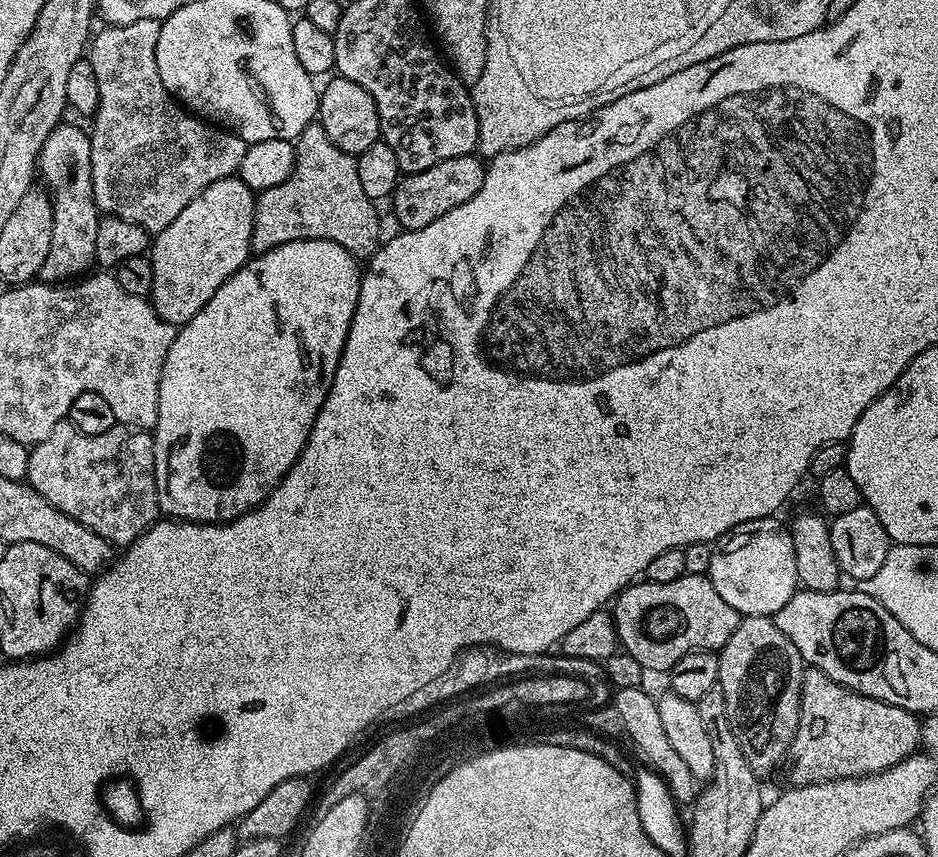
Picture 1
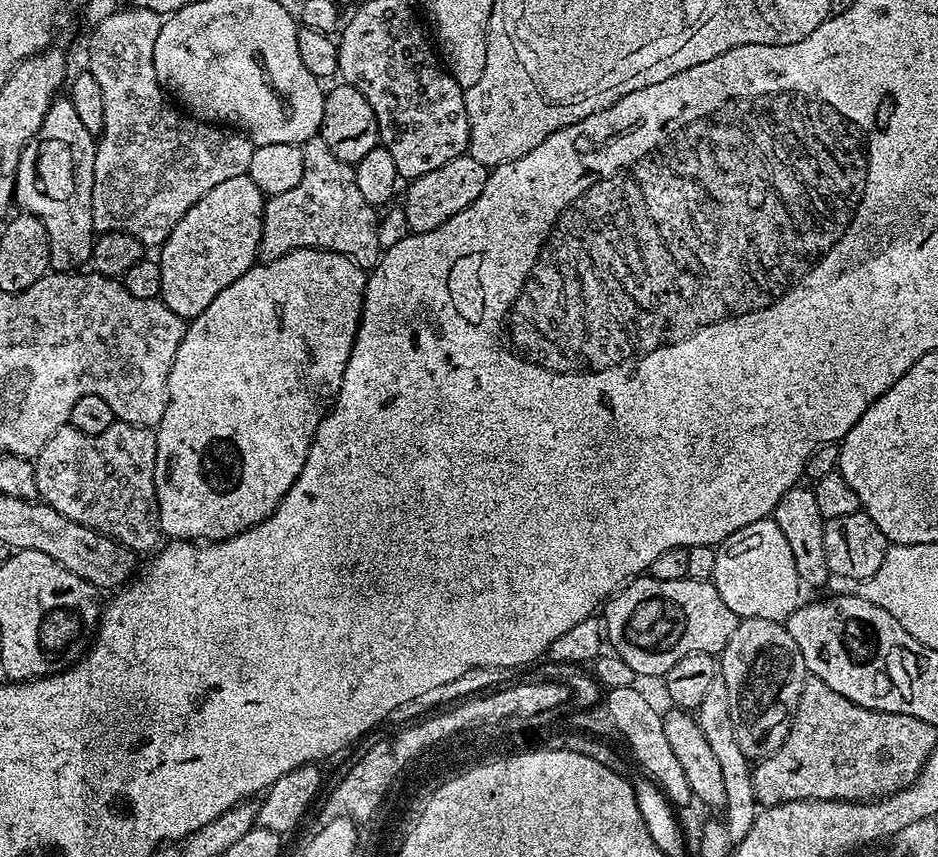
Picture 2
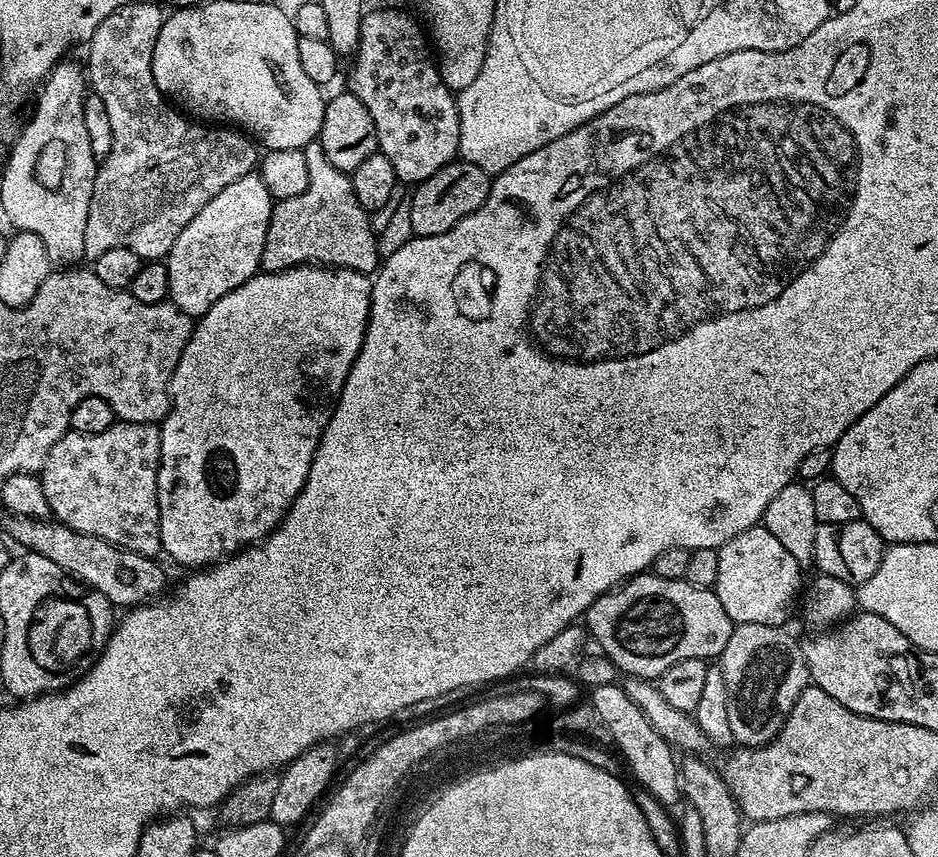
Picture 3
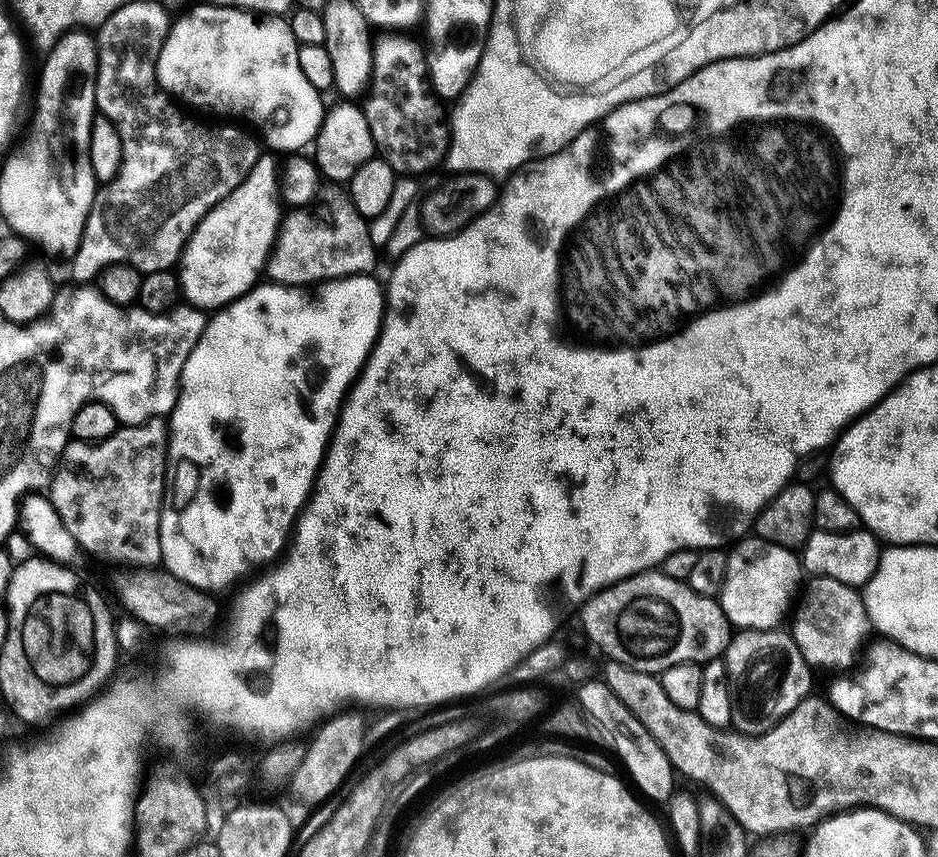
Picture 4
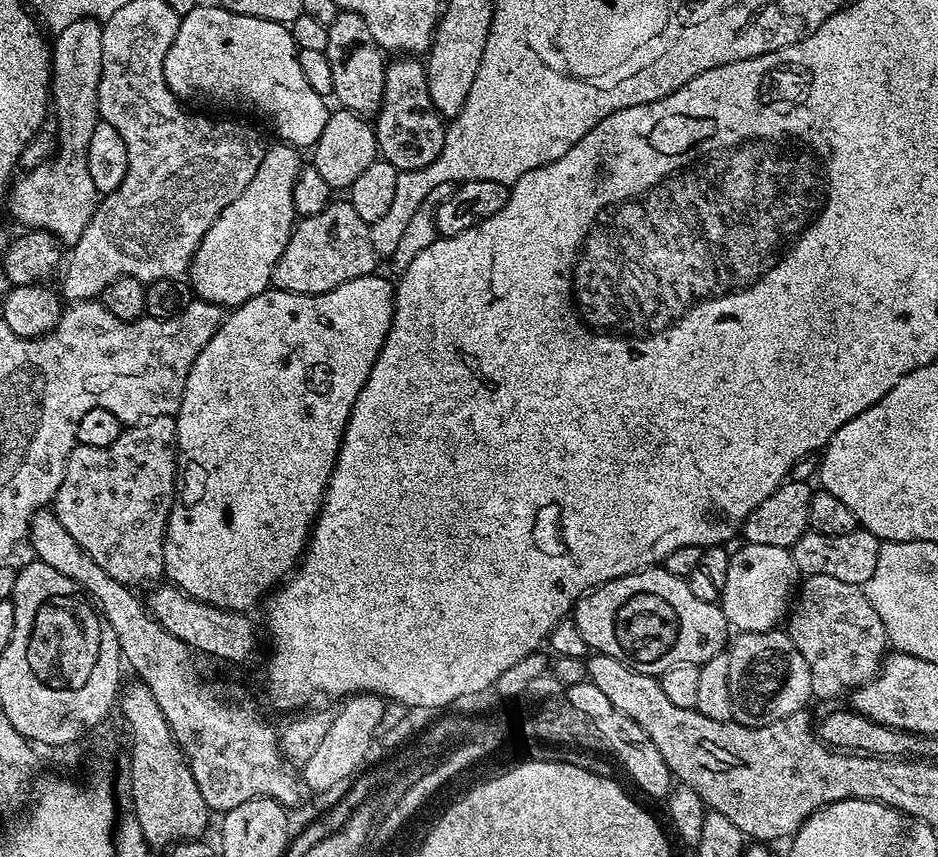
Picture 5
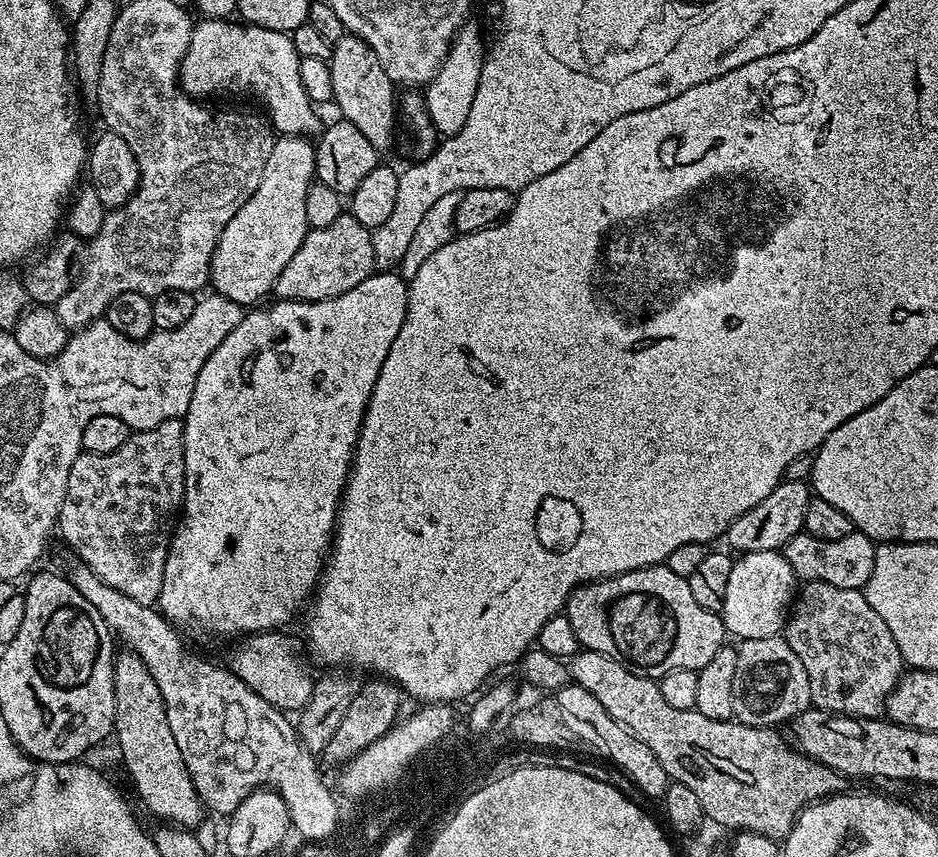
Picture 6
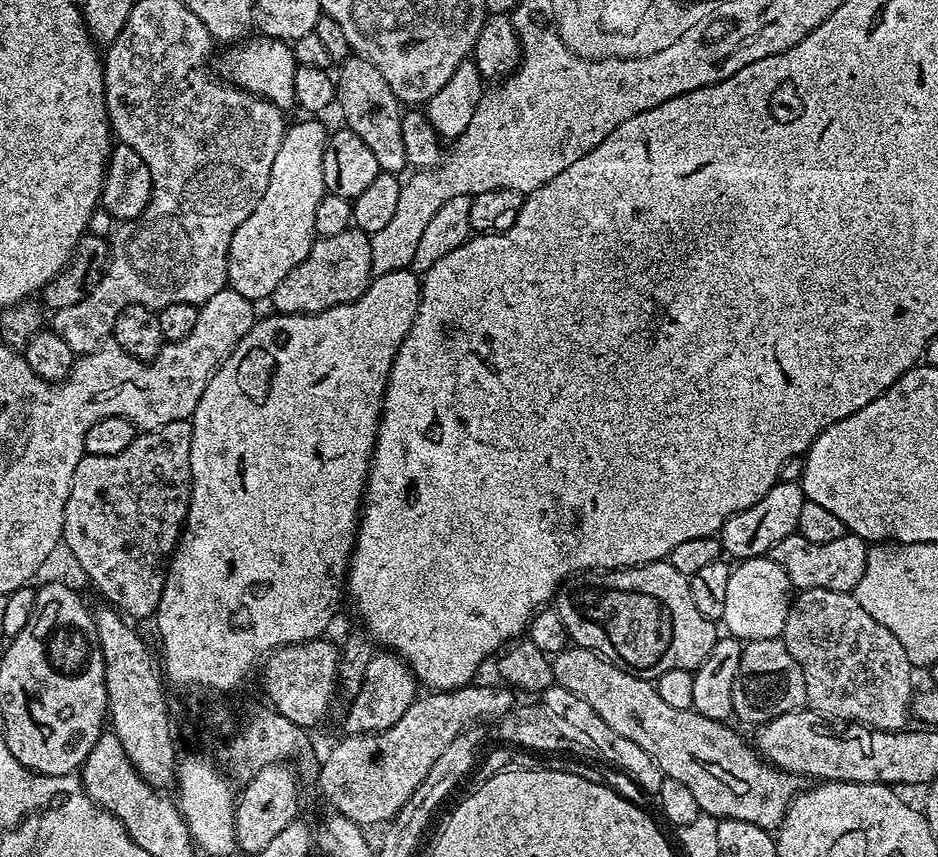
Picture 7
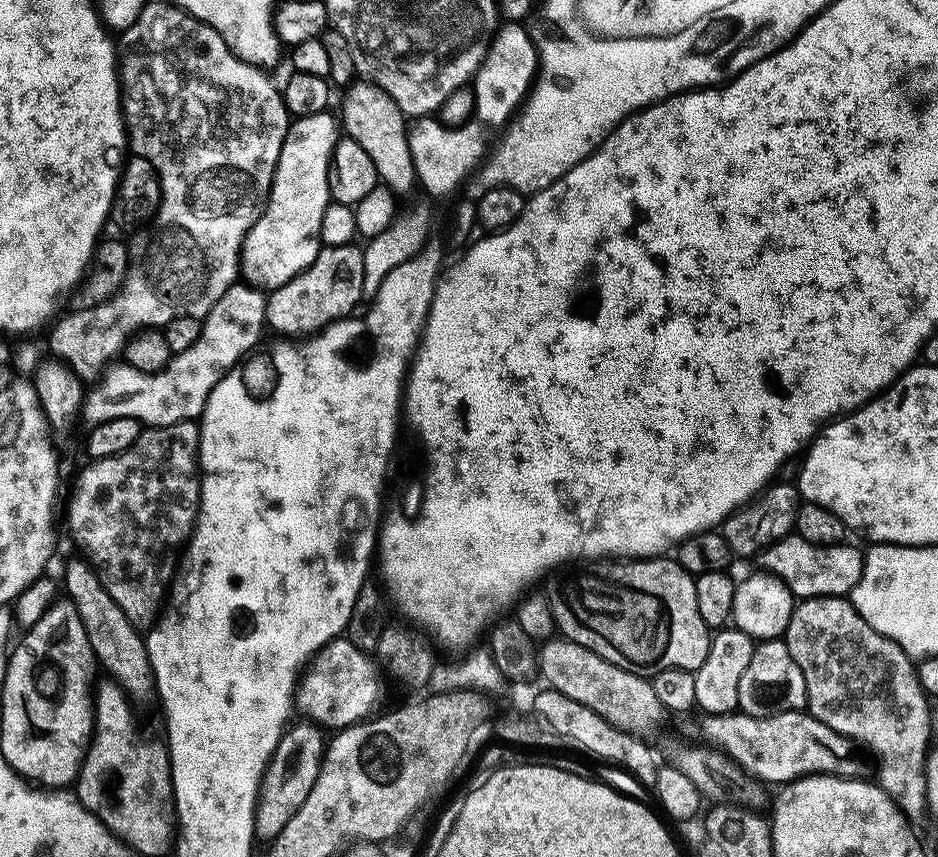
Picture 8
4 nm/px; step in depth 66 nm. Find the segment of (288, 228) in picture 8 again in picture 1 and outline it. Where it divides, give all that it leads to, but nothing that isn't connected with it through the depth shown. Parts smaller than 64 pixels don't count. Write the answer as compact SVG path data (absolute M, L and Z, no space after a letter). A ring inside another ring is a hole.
M236 176L214 182L202 190L150 244L154 270L152 309L177 326L190 322L214 298L218 286L248 263L252 252L252 219L256 196Z

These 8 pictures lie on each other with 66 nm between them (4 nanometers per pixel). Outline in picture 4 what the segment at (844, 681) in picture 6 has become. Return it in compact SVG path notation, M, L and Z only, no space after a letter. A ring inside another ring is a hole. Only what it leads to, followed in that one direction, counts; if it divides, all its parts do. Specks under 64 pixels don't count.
M812 576L809 581L809 584L807 581L803 585L798 603L790 616L792 641L813 669L851 669L857 663L858 653L865 643L864 638L870 633L863 595L846 582L838 582L838 578Z

